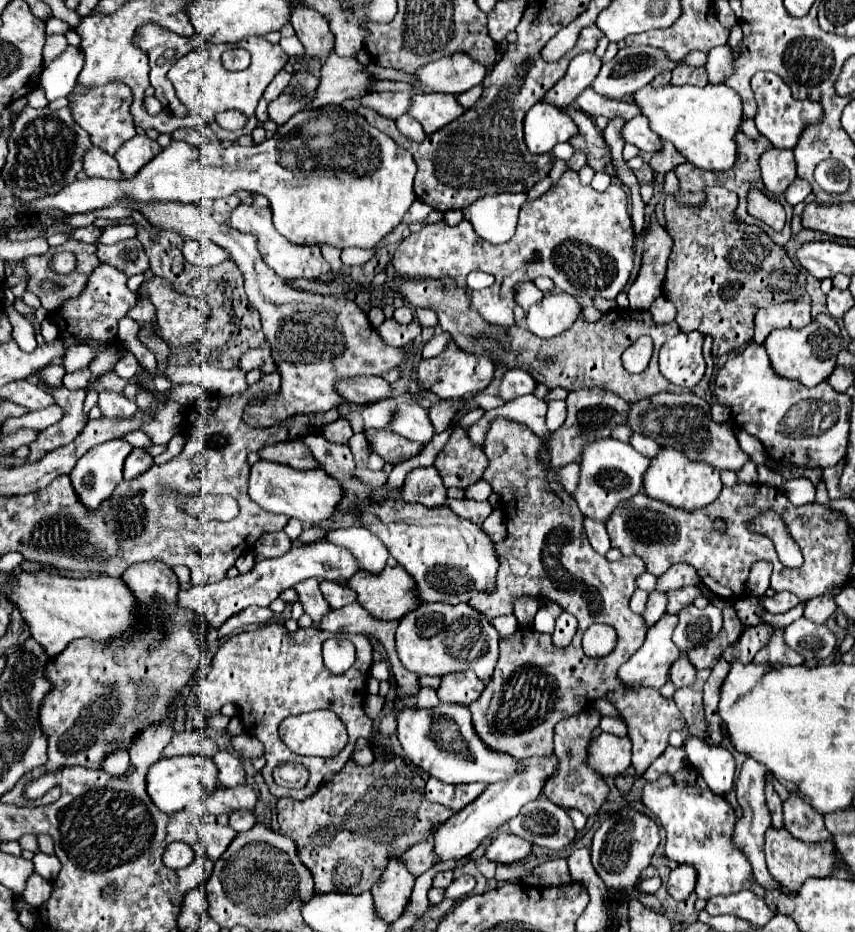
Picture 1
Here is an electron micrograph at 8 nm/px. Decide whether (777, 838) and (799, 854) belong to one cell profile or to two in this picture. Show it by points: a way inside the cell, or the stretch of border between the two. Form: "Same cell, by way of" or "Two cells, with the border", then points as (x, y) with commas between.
Same cell, by way of (789, 842)

